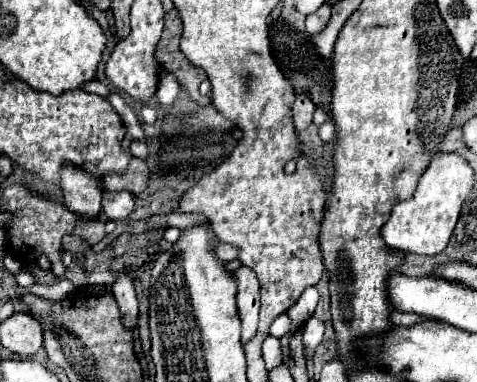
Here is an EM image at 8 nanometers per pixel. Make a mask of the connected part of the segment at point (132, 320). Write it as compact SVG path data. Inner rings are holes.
M120 278L118 282L114 282L112 286L112 294L120 306L122 318L126 320L124 326L130 330L138 328L138 300L136 300L136 292L132 286L130 278Z

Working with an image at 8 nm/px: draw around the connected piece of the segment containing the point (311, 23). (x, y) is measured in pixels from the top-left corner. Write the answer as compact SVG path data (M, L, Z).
M324 4L324 6L320 6L314 14L306 16L306 30L308 30L310 34L318 34L318 32L328 24L328 20L330 20L330 10L332 10L332 6L330 6L330 4Z

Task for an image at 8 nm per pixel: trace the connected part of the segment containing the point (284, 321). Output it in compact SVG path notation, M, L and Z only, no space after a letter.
M282 314L282 316L278 316L278 318L272 322L272 326L270 326L270 336L282 338L282 336L288 332L288 328L290 328L290 318L288 318L286 314Z

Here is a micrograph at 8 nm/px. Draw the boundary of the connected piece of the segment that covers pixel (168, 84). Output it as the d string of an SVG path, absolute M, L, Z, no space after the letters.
M170 72L164 74L162 80L160 80L160 84L158 84L158 90L156 90L156 96L160 100L160 106L162 108L172 106L172 102L174 102L174 98L176 98L178 92L180 92L180 84L178 84L176 76L170 74Z

